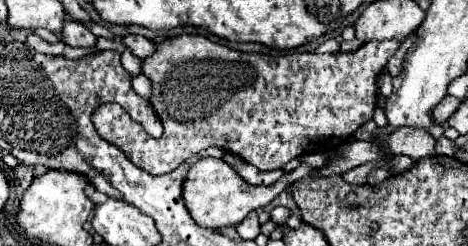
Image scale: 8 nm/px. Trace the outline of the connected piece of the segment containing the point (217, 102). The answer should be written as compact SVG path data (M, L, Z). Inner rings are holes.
M182 33L164 41L154 41L154 47L156 51L142 59L142 73L152 81L150 103L164 125L164 135L160 139L146 139L146 133L140 133L140 137L112 137L112 121L96 117L96 111L92 113L92 123L98 135L124 151L136 167L152 175L164 175L210 145L244 159L260 171L272 171L282 169L284 163L298 155L314 151L324 153L346 143L358 127L372 119L378 95L376 79L400 43L394 39L368 41L354 53L286 53L282 57L272 57L262 53L240 53L202 35Z

